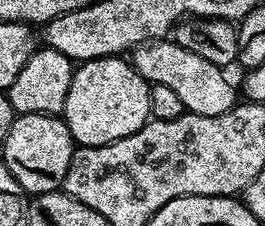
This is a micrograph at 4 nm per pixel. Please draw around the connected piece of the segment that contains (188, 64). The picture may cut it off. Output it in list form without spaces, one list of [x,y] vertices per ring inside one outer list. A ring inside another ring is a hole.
[[[165,38],[140,45],[133,49],[130,62],[149,84],[167,86],[168,89],[174,90],[174,94],[182,98],[185,112],[217,116],[226,114],[238,103],[236,92],[232,89],[231,82],[225,76],[227,73],[222,68],[200,58],[198,54],[191,53],[185,47],[178,46],[173,39]]]

